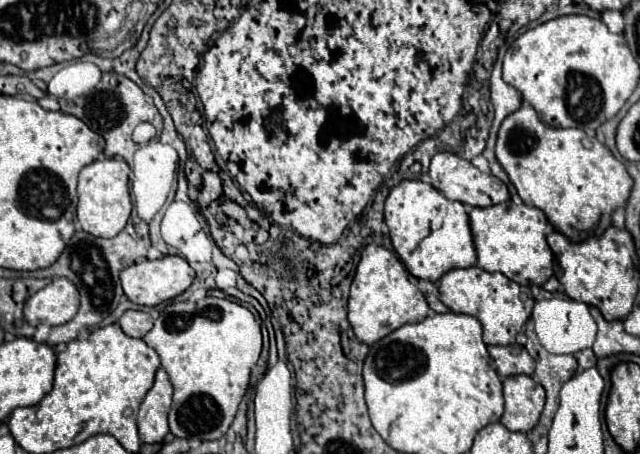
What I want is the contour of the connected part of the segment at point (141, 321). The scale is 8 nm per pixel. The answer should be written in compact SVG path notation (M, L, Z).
M125 311L117 323L129 337L145 337L153 327L153 319L145 311Z

